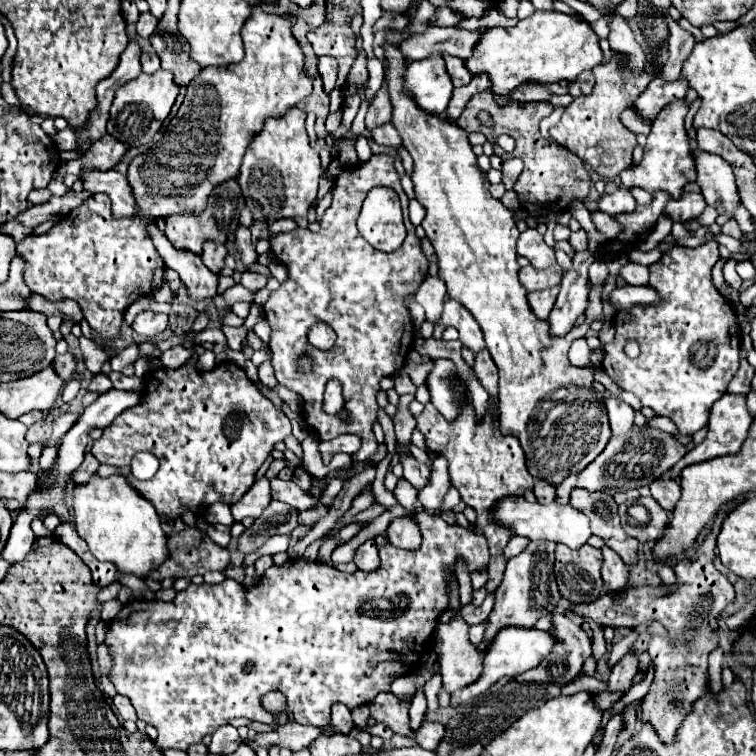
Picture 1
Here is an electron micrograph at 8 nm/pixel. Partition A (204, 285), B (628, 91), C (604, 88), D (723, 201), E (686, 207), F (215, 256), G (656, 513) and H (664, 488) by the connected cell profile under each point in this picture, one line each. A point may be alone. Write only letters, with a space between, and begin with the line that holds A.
A
B C
D
E
F
G
H

